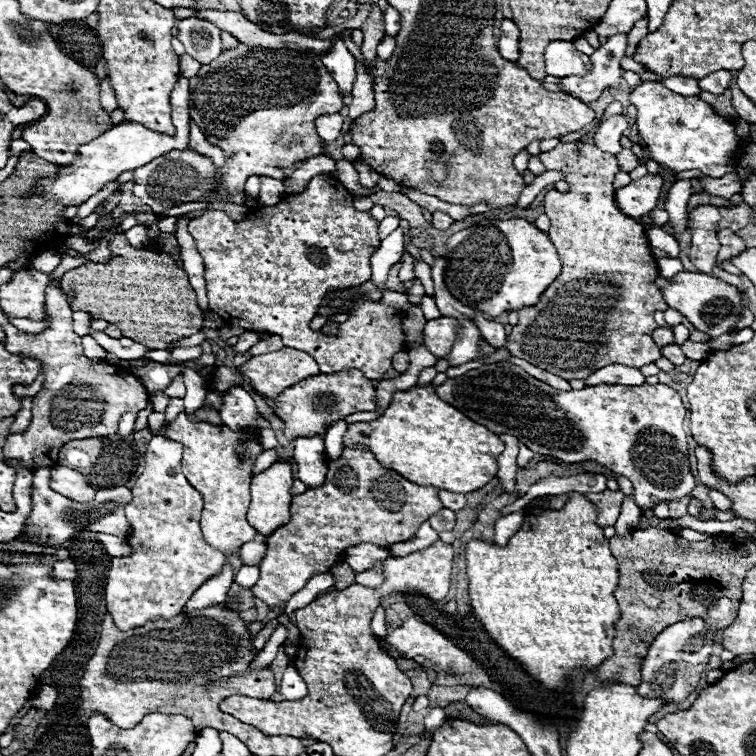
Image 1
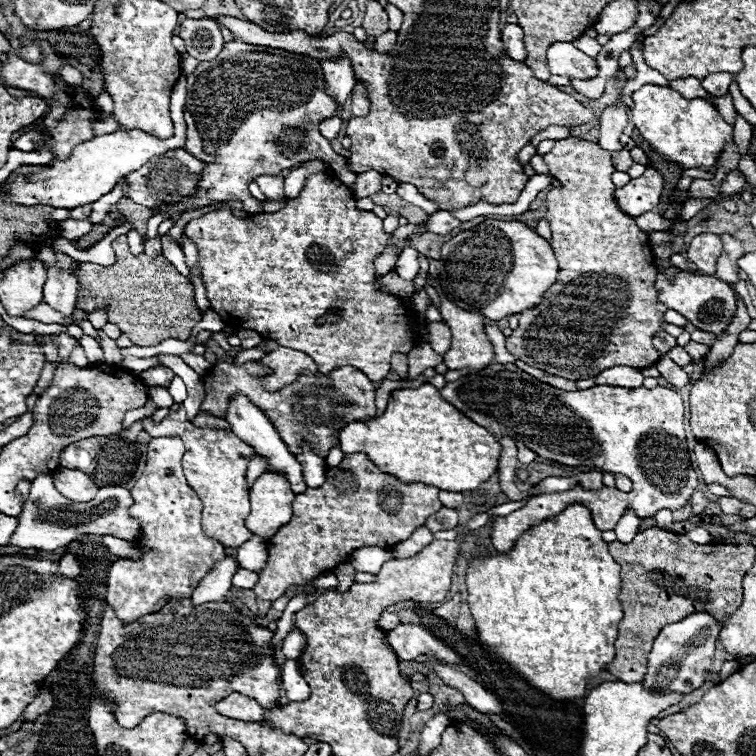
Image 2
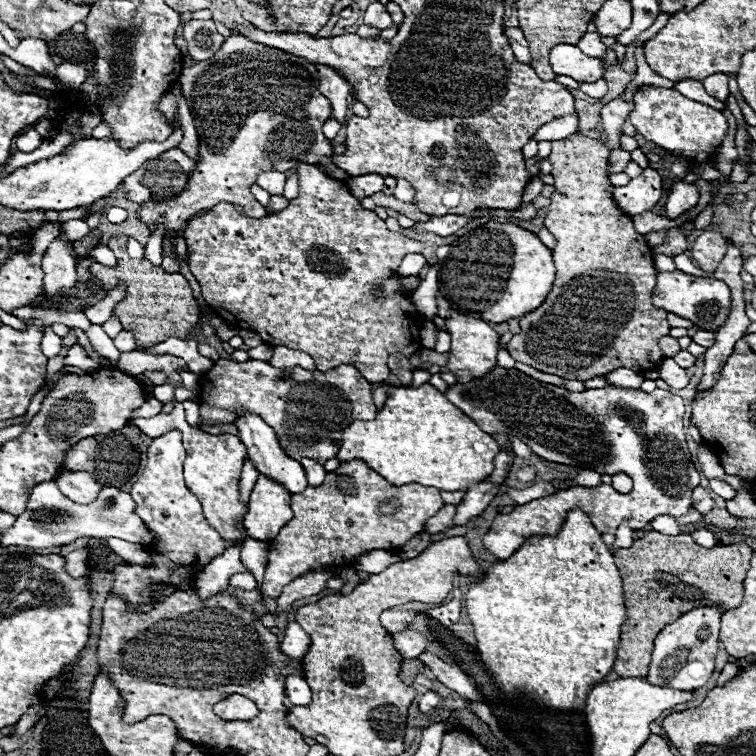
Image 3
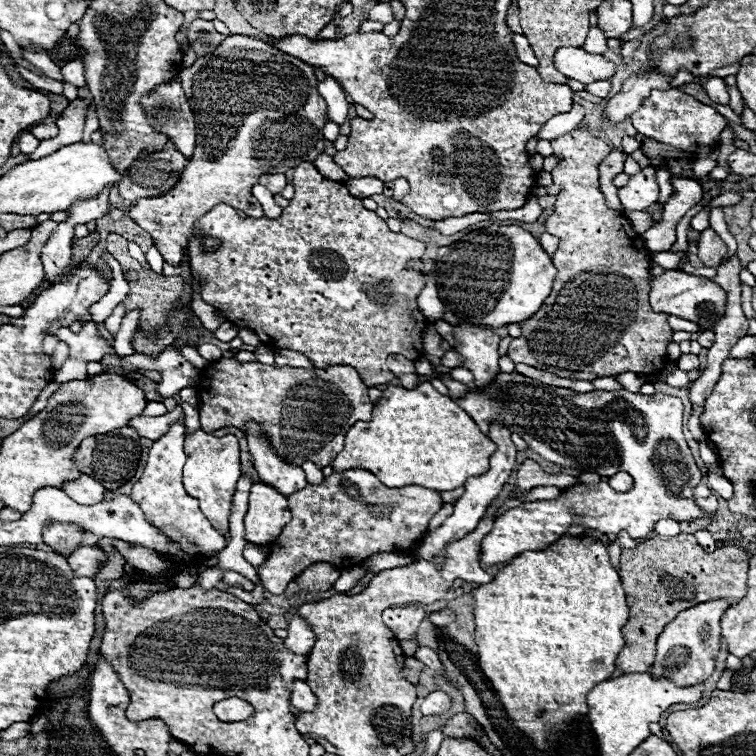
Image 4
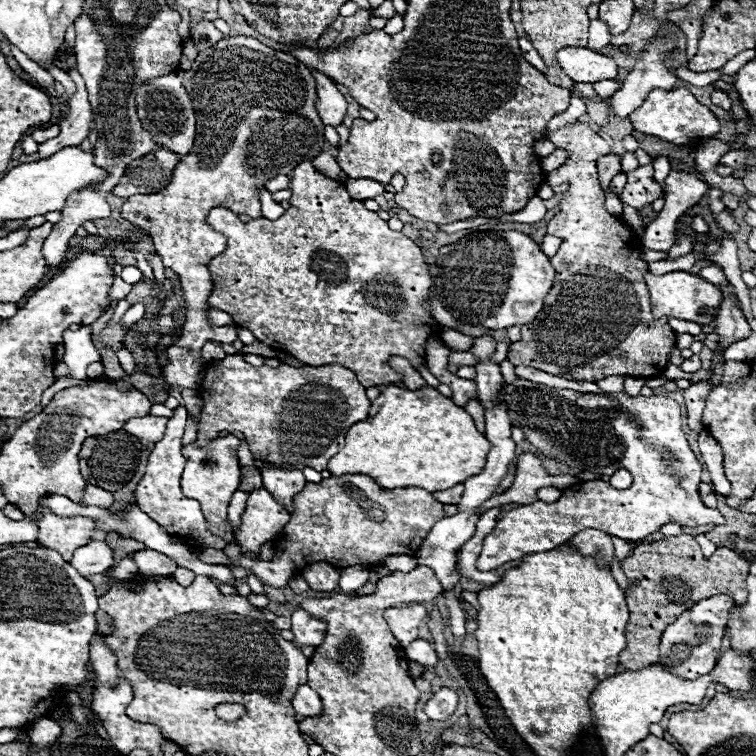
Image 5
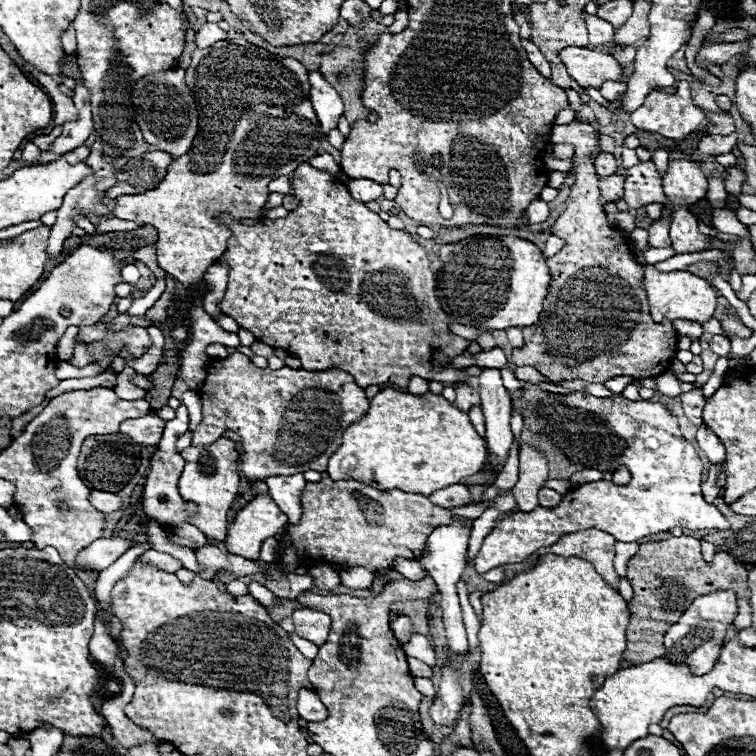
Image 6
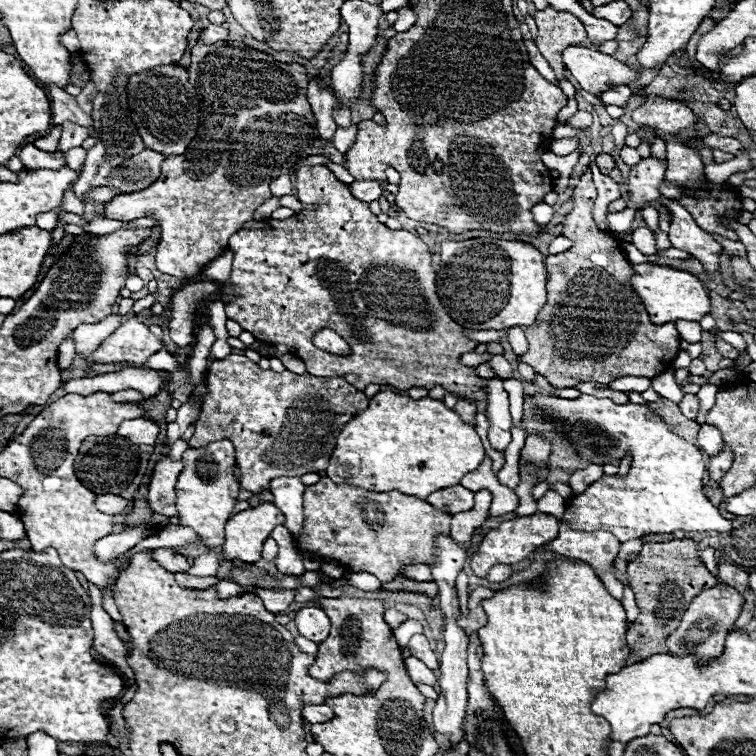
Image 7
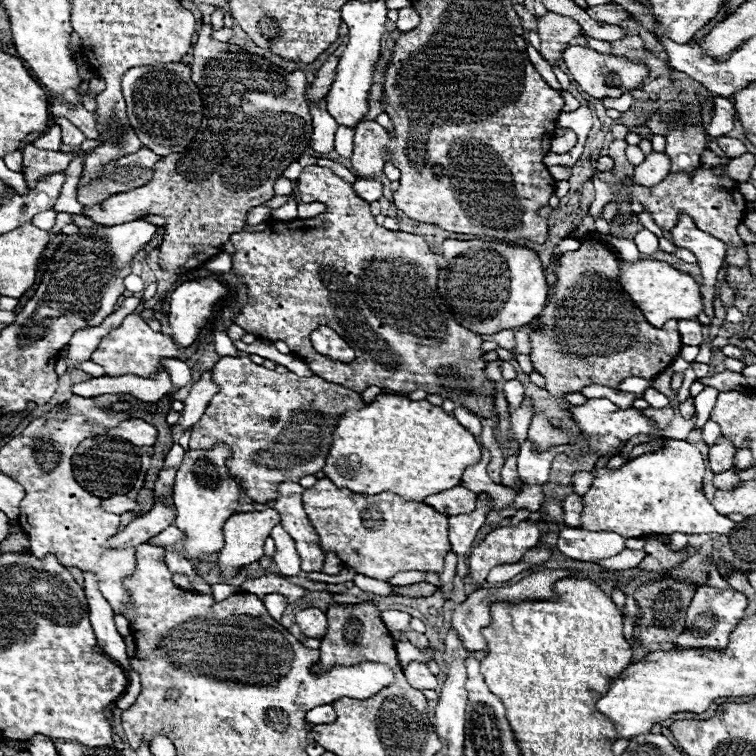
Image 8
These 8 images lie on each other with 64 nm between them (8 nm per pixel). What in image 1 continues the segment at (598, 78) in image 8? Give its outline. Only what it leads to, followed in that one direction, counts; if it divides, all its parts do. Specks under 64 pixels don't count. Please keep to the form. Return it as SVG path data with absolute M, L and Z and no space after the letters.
M554 40L546 46L544 52L544 66L546 74L564 78L572 74L586 74L590 72L590 58L574 48L568 40Z

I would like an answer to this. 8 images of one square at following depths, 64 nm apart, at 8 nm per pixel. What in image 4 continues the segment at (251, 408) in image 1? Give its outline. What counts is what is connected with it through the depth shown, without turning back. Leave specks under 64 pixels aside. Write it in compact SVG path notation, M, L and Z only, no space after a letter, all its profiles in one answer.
M248 422L244 426L244 436L248 440L248 452L252 456L254 468L258 470L262 482L278 488L284 496L290 496L294 494L294 490L302 490L302 486L308 484L300 466L294 466L284 458L278 458L276 450L270 446L270 440L266 438L266 432L260 426L256 426L256 422Z

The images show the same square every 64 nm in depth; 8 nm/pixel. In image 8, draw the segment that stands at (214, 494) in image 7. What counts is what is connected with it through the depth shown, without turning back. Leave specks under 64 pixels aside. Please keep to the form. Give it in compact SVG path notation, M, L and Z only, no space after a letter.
M214 444L210 450L188 450L174 484L174 524L186 532L184 550L190 556L202 552L220 552L224 546L222 526L238 508L240 486L236 478L228 472L226 460L230 458L230 448L226 444Z

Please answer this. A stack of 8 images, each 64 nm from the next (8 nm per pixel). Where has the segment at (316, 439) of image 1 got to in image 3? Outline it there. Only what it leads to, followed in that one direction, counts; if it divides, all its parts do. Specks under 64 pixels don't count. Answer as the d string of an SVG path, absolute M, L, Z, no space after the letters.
M302 458L300 464L302 464L304 470L306 470L306 478L308 478L308 484L310 484L310 486L320 486L320 484L324 482L326 470L320 462L314 462L312 458Z

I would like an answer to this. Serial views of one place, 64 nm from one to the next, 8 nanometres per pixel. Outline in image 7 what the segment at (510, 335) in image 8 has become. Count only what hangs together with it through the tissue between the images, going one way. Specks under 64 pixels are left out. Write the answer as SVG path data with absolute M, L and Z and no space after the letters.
M464 330L464 336L468 336L474 342L500 342L500 338L506 338L504 330Z

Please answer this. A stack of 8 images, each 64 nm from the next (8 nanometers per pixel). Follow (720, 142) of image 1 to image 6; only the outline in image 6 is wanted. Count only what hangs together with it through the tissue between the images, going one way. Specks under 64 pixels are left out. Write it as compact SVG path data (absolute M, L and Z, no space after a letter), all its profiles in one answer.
M686 80L678 82L676 94L664 94L664 92L658 92L658 90L650 92L646 96L644 104L630 114L630 120L638 130L656 132L656 134L660 134L664 138L672 138L672 140L684 140L688 134L692 134L696 130L708 132L708 128L710 128L710 122L708 122L704 110L694 106L692 96L690 96L690 84Z

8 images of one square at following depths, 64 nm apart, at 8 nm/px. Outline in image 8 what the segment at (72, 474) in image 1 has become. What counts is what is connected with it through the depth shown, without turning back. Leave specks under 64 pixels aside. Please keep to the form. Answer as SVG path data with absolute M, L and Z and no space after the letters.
M112 496L102 500L102 508L112 512L112 514L122 514L122 512L138 512L136 500L130 500L126 496Z

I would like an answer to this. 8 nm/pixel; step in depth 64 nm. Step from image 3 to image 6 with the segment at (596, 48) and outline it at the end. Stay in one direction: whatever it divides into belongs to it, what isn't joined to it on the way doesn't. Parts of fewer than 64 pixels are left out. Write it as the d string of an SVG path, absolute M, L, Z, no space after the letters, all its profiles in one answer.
M586 14L586 24L588 24L588 32L590 32L590 44L592 46L604 46L608 42L612 42L614 36L614 28L610 22L590 16Z

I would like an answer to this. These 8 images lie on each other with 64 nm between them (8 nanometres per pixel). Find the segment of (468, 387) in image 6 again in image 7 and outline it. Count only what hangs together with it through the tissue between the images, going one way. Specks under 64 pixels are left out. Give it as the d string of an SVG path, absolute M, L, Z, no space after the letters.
M458 398L454 410L456 410L468 424L474 426L474 414L476 414L476 410L478 410L478 404L476 404L476 402L470 402L470 400L466 400L466 398Z

